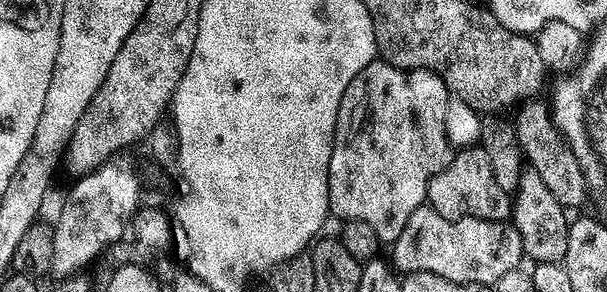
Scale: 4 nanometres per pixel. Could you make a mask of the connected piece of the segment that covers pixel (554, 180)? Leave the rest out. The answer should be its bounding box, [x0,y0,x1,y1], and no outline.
[512,102,588,208]

